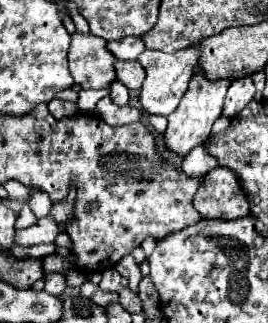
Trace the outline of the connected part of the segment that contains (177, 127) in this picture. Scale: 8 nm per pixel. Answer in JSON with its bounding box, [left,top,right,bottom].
[163,73,231,159]

